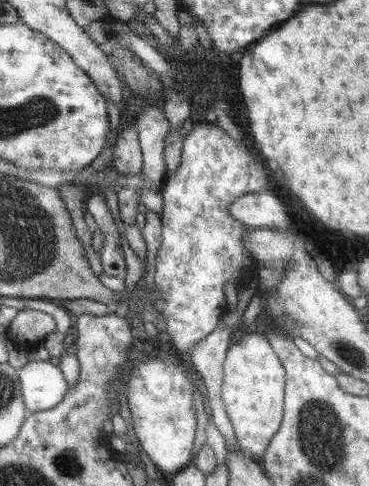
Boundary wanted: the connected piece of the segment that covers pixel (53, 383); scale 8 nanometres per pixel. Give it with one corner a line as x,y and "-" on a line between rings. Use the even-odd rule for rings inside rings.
29,361
20,368
18,379
22,383
22,395
32,412
51,410
59,404
68,391
68,382
65,380
62,370
53,363
47,361

